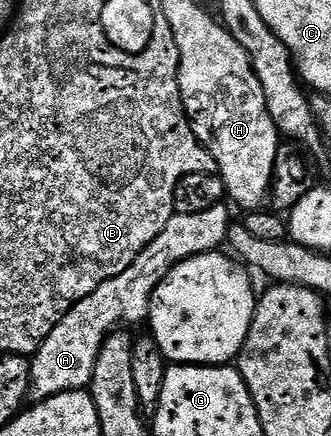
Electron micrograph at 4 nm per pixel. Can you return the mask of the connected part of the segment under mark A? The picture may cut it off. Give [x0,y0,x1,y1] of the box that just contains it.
[29,203,234,402]

